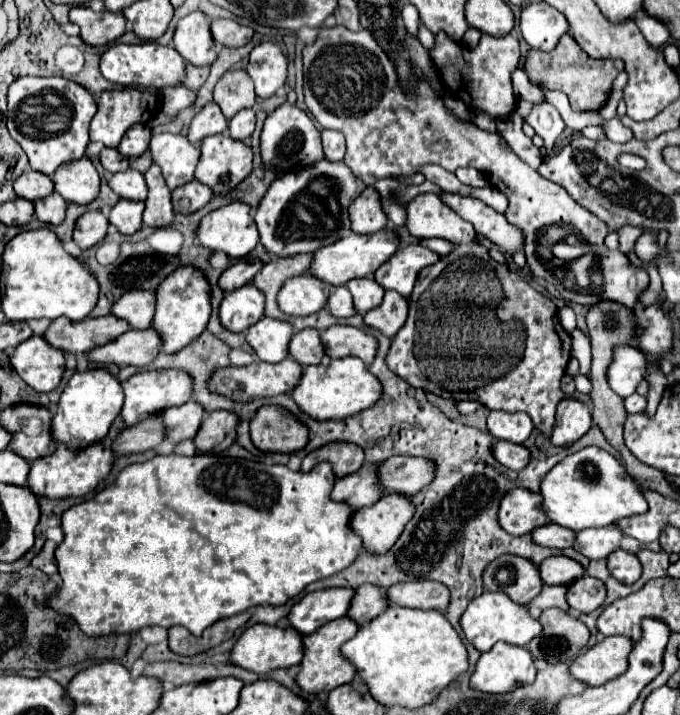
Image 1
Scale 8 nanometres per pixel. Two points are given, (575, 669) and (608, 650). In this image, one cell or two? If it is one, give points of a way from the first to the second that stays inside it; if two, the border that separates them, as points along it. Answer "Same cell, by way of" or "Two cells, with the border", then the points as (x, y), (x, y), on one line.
Same cell, by way of (579, 671)

